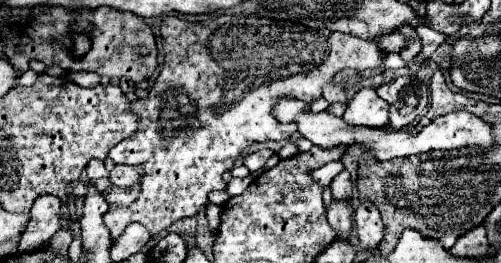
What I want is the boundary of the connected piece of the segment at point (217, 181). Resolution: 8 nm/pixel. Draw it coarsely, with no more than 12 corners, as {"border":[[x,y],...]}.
{"border":[[256,16],[162,20],[140,128],[110,150],[142,194],[110,206],[158,236],[206,210],[252,144],[374,40]]}

